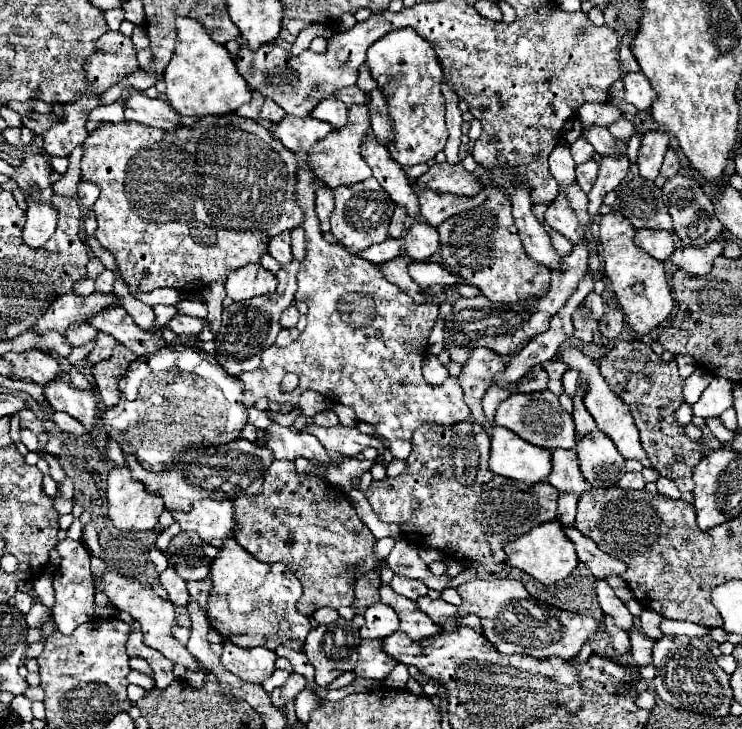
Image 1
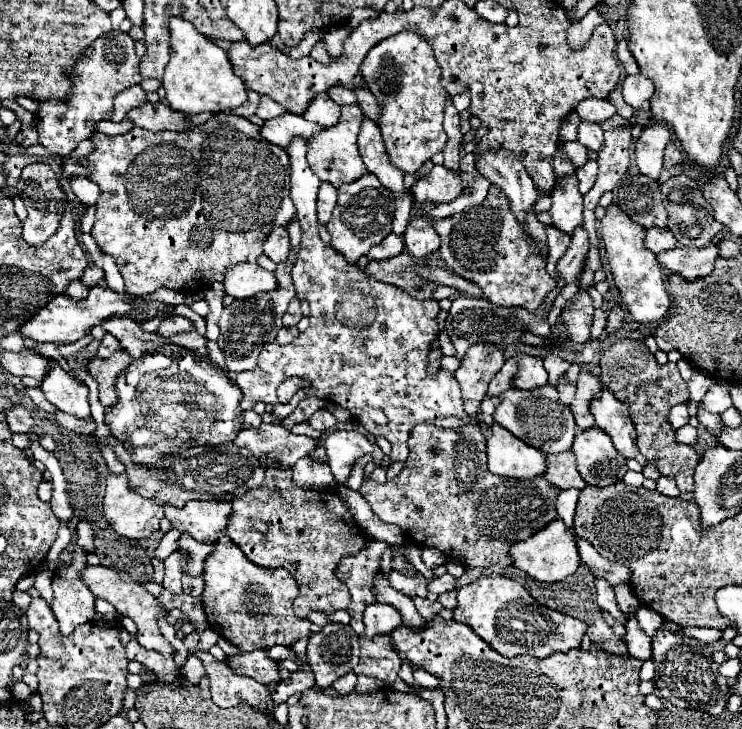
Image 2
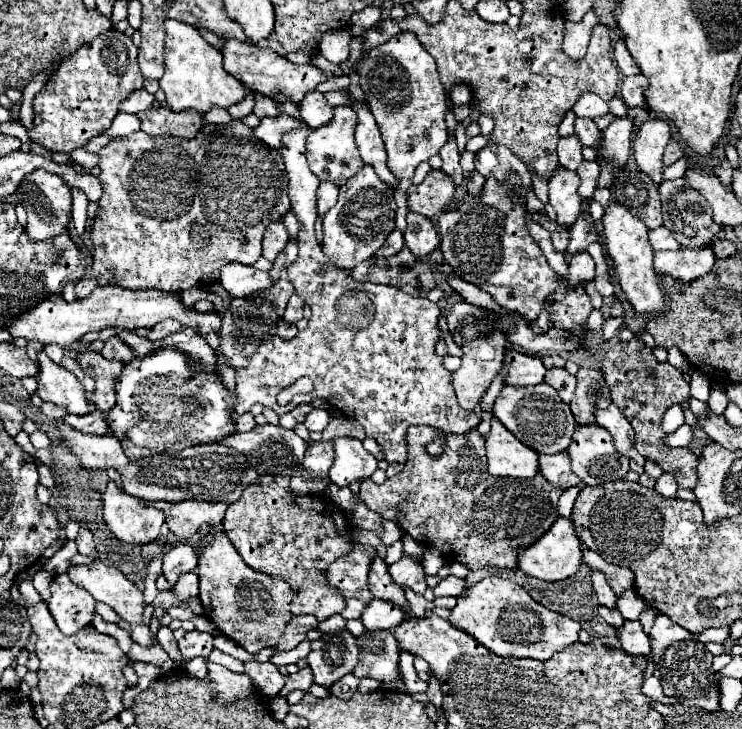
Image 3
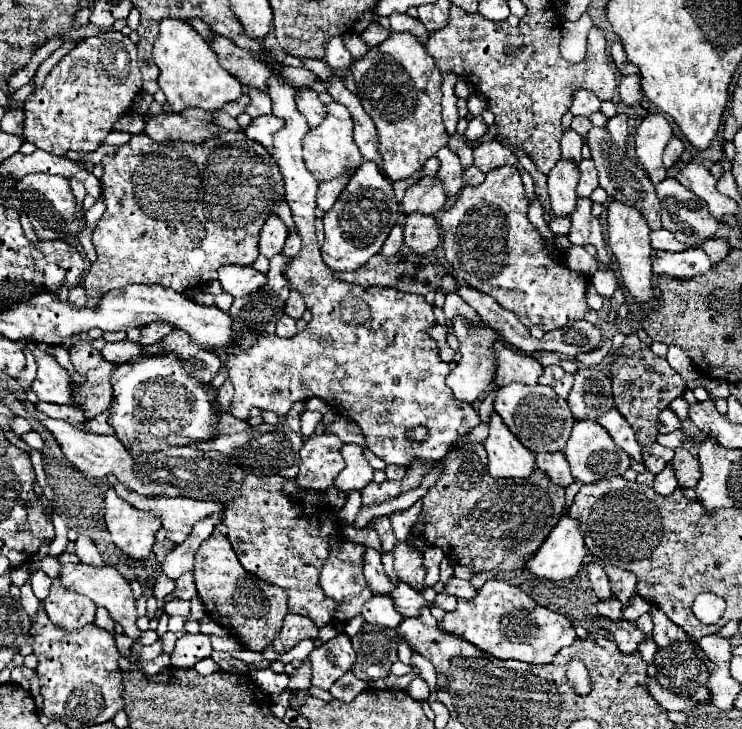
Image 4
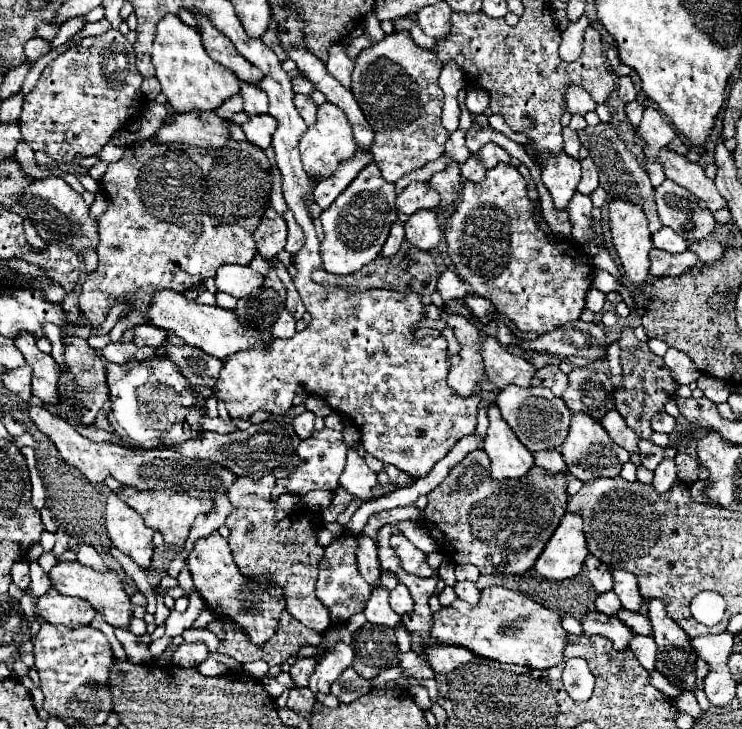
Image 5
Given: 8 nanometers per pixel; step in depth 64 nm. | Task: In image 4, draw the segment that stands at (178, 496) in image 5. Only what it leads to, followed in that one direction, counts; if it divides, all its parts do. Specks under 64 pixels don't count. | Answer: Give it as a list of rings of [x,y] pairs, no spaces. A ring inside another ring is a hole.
[[[108,476],[108,482],[114,486],[116,494],[120,498],[124,498],[126,502],[134,504],[140,510],[156,512],[162,518],[162,526],[166,528],[166,536],[174,544],[182,544],[190,536],[192,526],[198,520],[208,518],[208,516],[224,510],[224,504],[220,504],[220,502],[202,502],[202,500],[192,500],[192,498],[158,498],[158,496],[150,498],[150,496],[138,496],[134,492],[128,492],[116,480],[116,476]]]

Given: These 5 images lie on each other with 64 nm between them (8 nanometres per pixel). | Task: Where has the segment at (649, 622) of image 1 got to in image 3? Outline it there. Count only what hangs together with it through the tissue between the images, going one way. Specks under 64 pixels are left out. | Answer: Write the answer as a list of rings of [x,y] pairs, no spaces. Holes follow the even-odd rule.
[[[648,607],[641,613],[638,620],[642,624],[643,630],[646,634],[648,635],[650,634],[655,619],[656,619],[656,612],[653,608]]]

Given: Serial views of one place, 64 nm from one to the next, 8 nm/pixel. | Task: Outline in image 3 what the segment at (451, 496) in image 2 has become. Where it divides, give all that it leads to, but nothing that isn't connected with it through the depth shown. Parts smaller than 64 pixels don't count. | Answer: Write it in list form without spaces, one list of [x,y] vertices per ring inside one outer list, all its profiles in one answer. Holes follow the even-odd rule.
[[[412,426],[408,430],[408,460],[404,470],[384,484],[374,484],[370,478],[360,486],[360,498],[364,504],[384,516],[384,520],[396,522],[406,534],[410,534],[422,546],[438,548],[448,562],[460,562],[470,570],[478,568],[516,568],[516,550],[536,542],[558,518],[556,504],[562,494],[540,472],[534,478],[494,478],[486,470],[484,438],[476,428],[464,432],[464,436],[440,436],[436,428]],[[432,440],[444,440],[442,456],[428,456],[426,446]]]

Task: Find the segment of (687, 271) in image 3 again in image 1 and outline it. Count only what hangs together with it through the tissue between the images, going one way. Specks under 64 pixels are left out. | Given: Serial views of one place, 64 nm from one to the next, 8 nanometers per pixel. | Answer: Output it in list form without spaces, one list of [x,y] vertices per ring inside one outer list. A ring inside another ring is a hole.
[[[710,242],[706,248],[678,248],[668,260],[688,274],[706,274],[712,268],[712,260],[722,254],[722,248],[722,242]]]

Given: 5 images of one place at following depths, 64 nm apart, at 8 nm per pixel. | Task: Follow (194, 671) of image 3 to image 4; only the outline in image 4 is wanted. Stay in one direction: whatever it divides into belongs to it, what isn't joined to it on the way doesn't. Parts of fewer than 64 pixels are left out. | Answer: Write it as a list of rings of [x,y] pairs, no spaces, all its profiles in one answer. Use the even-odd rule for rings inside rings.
[[[204,658],[204,660],[200,660],[200,662],[194,664],[194,670],[196,670],[198,674],[206,676],[206,674],[212,674],[212,672],[216,672],[216,670],[220,670],[220,668],[218,668],[218,664],[216,664],[212,658]]]

